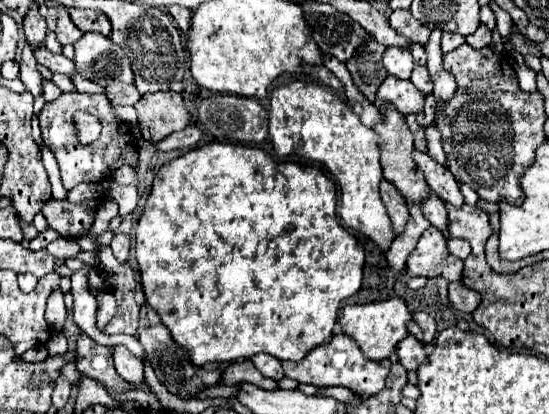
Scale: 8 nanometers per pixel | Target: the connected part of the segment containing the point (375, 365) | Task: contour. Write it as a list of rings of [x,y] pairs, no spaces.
[[[336,334],[328,344],[316,346],[310,354],[306,354],[304,360],[300,362],[282,362],[284,374],[292,380],[298,380],[302,384],[312,384],[312,386],[346,386],[356,394],[376,394],[378,390],[384,388],[384,380],[390,372],[390,360],[366,360],[360,352],[360,348],[350,340],[346,334]]]

